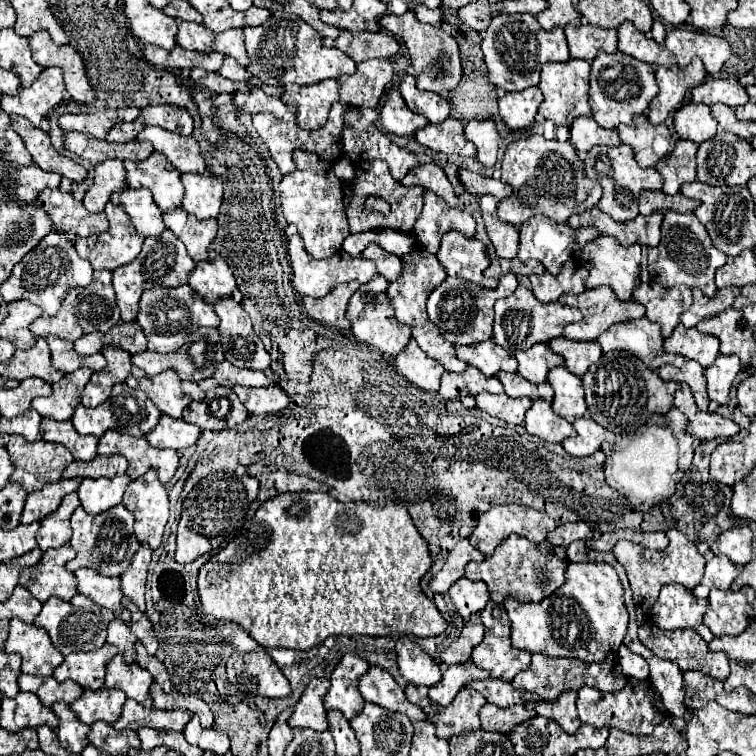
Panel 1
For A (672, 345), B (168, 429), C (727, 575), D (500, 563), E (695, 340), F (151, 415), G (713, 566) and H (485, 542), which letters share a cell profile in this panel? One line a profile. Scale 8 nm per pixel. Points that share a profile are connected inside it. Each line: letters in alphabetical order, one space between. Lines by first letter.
A E
B
C G
D
F
H

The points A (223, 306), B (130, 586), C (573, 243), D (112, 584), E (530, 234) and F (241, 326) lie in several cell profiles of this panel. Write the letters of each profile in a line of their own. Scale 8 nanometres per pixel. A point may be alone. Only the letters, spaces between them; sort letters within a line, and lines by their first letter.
A F
B
C E
D

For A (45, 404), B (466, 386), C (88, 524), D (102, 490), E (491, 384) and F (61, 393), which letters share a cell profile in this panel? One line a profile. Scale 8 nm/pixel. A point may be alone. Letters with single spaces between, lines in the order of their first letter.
A F
B E
C
D

